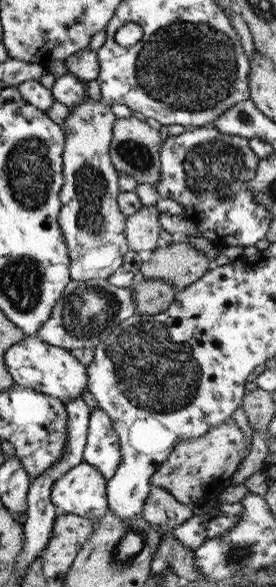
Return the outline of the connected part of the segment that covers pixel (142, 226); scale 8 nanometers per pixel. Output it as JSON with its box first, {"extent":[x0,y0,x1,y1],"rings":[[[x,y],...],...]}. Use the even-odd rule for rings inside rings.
{"extent":[125,206,162,253],"rings":[[[142,206],[126,218],[125,236],[130,250],[139,253],[141,250],[154,251],[158,247],[159,233],[162,230],[159,216],[156,206]]]}

